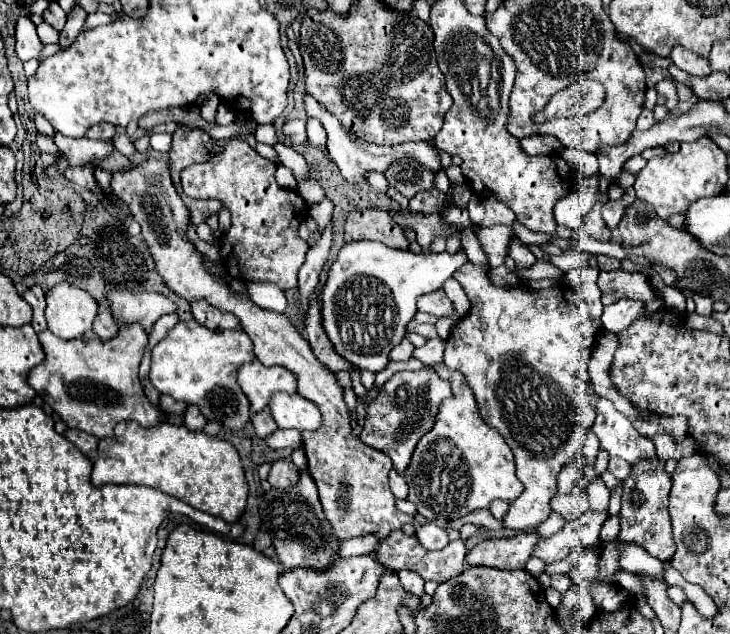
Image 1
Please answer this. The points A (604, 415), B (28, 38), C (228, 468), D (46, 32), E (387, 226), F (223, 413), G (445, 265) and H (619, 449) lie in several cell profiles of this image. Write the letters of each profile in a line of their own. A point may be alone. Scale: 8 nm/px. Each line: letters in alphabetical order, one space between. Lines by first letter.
A H
B
C
D
E
F
G

